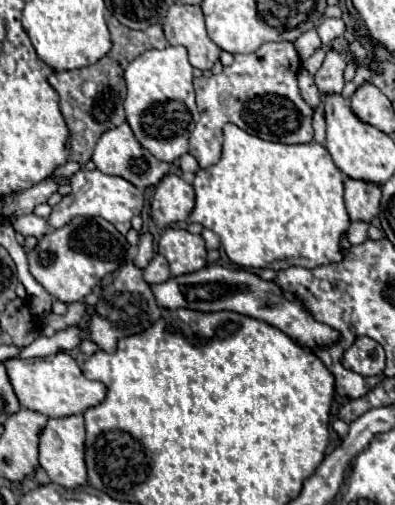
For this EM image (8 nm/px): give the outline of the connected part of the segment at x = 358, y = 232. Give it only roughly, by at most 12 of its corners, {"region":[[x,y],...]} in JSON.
{"region":[[351,223],[347,231],[351,245],[367,239],[369,223]]}

